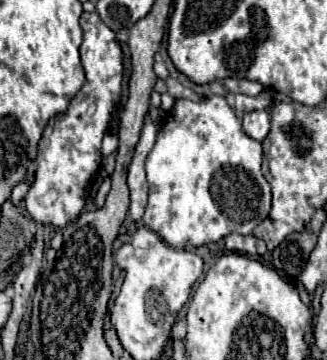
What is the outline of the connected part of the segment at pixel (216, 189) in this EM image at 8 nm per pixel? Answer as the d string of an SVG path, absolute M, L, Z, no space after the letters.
M209 97L205 101L189 101L189 99L177 99L175 107L171 109L167 121L163 123L159 135L157 135L157 143L153 147L153 151L149 153L147 161L145 161L145 171L147 171L147 183L149 183L149 201L145 207L145 215L143 215L143 223L147 227L151 227L155 233L159 233L159 237L169 243L171 247L179 247L179 249L191 249L191 247L199 247L199 245L207 245L207 243L215 243L221 241L225 235L229 233L239 233L239 235L249 235L267 215L271 209L271 187L267 183L267 179L261 173L261 163L263 163L263 147L259 141L251 139L249 135L243 133L241 129L241 119L235 115L235 111L227 105L225 97Z

